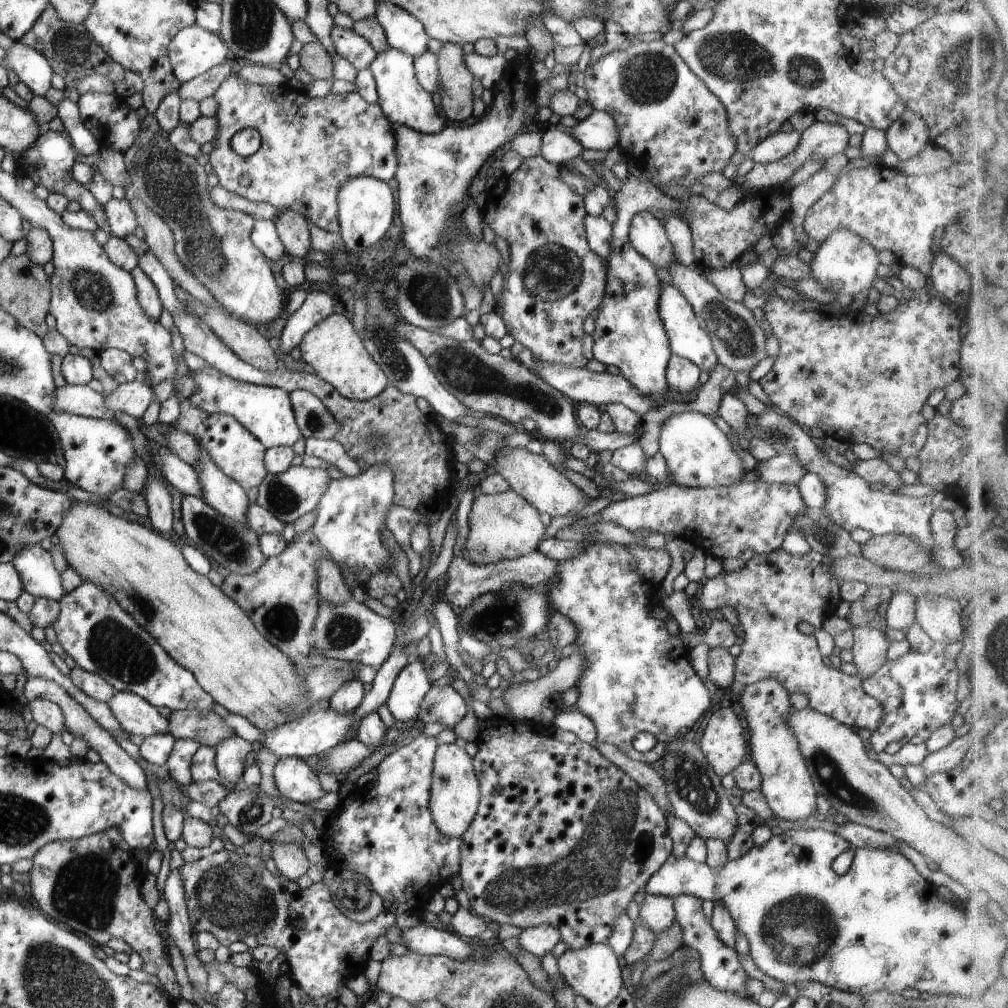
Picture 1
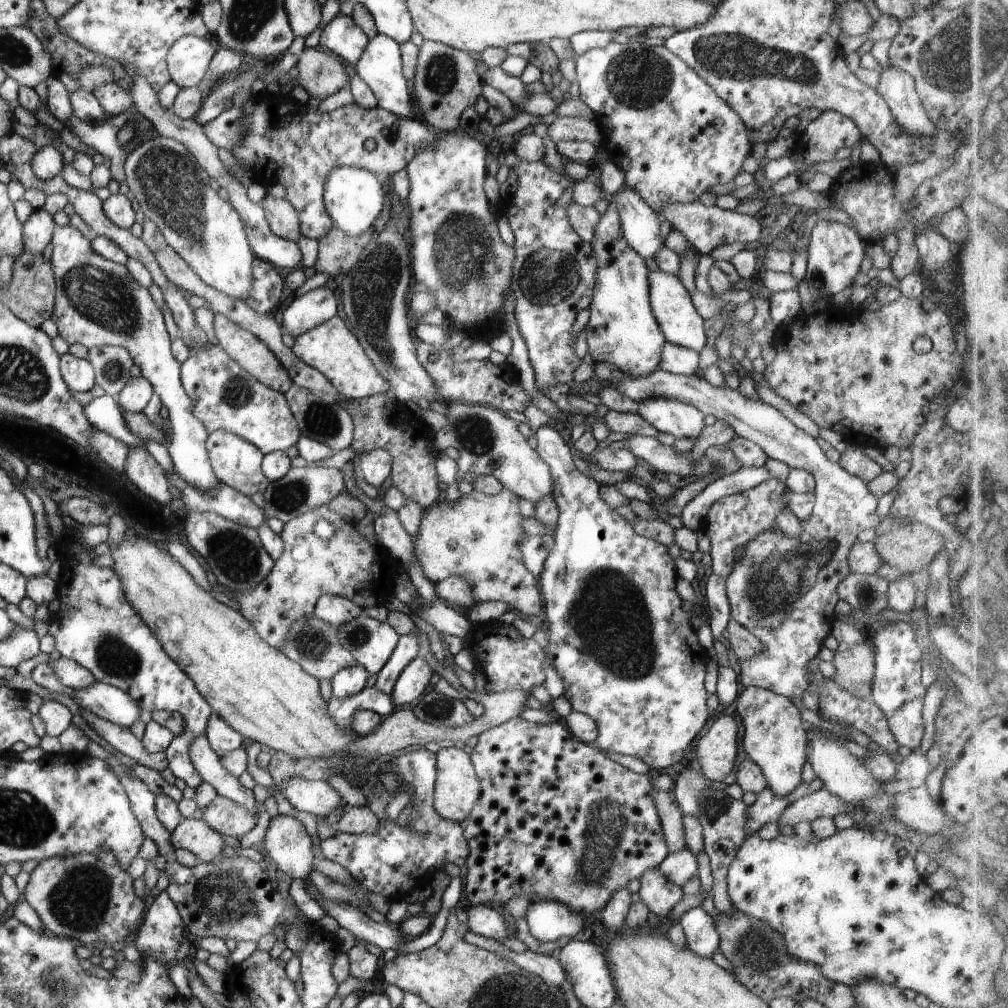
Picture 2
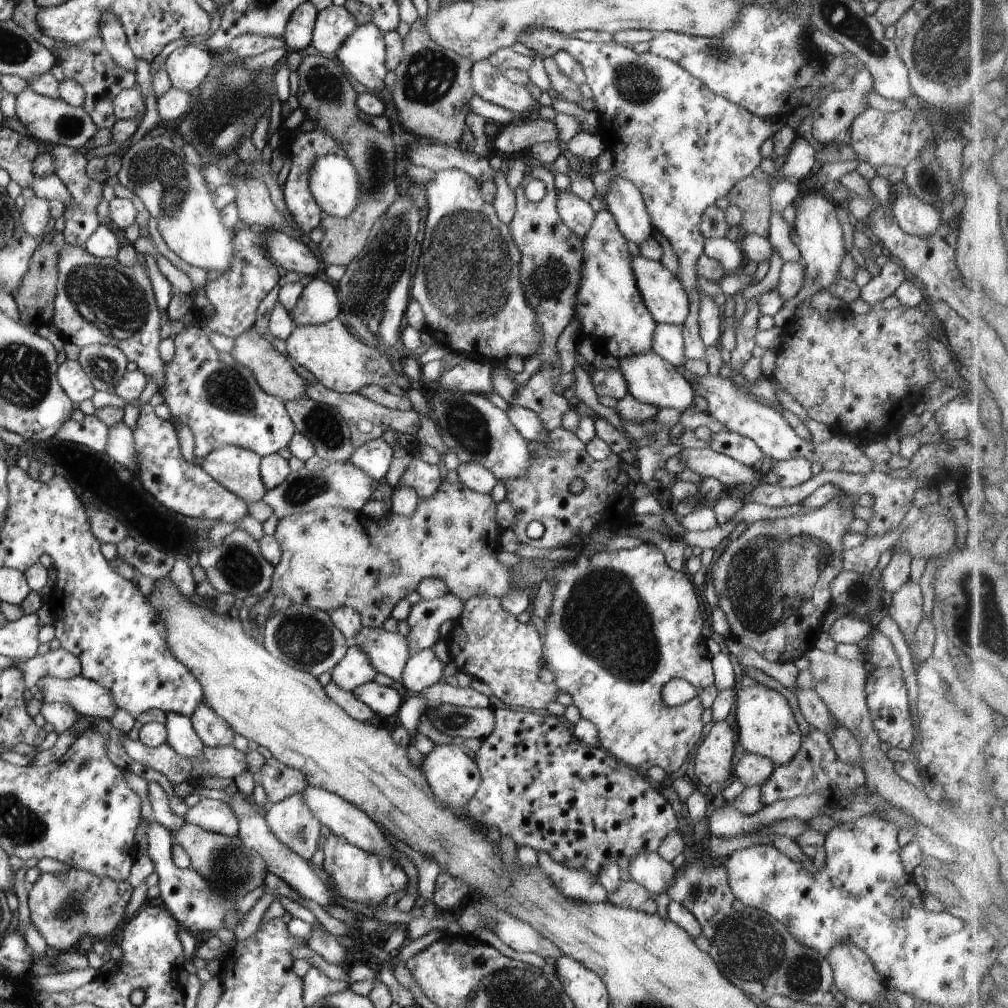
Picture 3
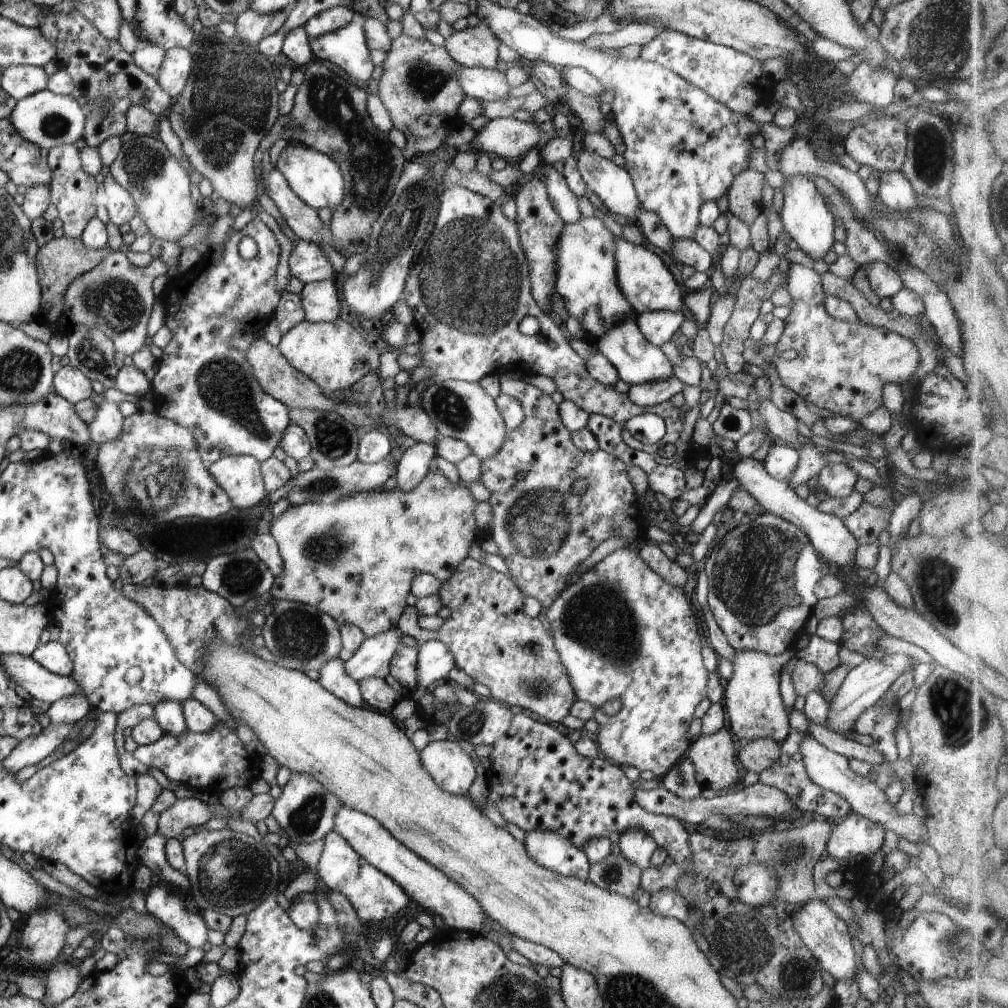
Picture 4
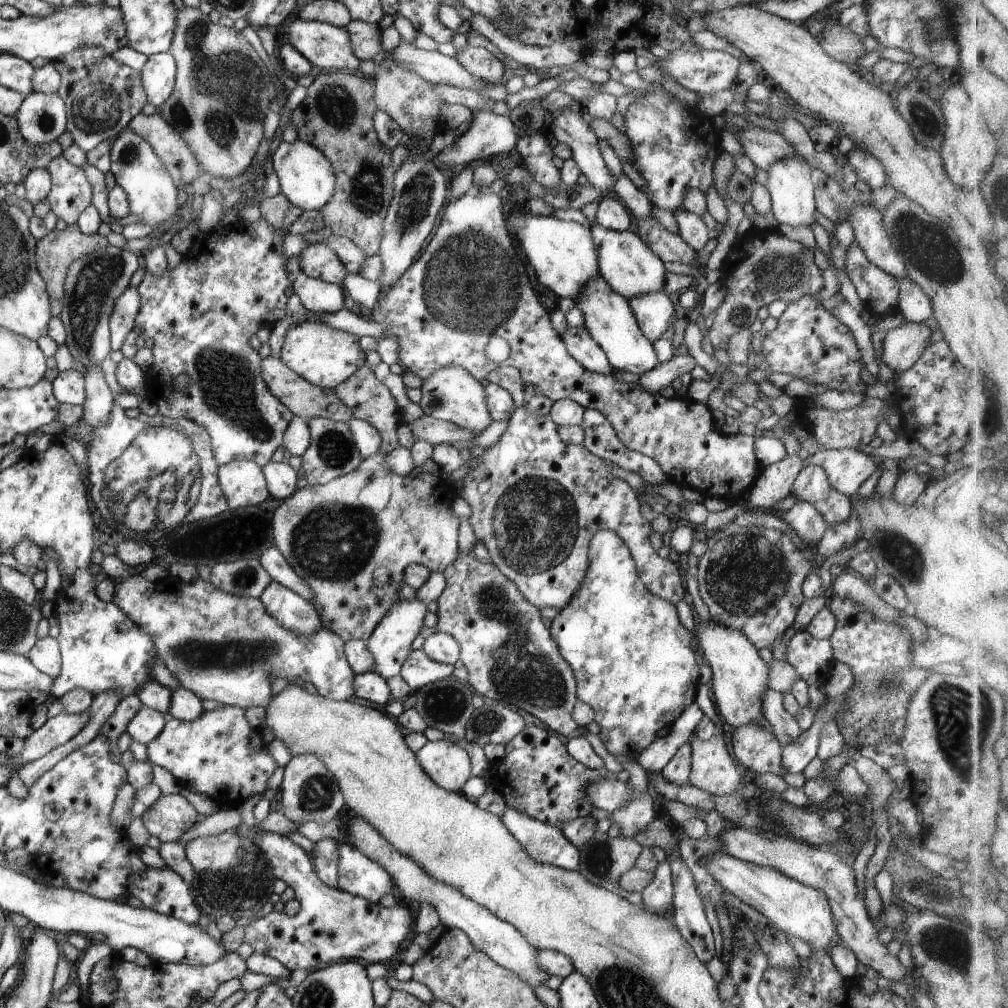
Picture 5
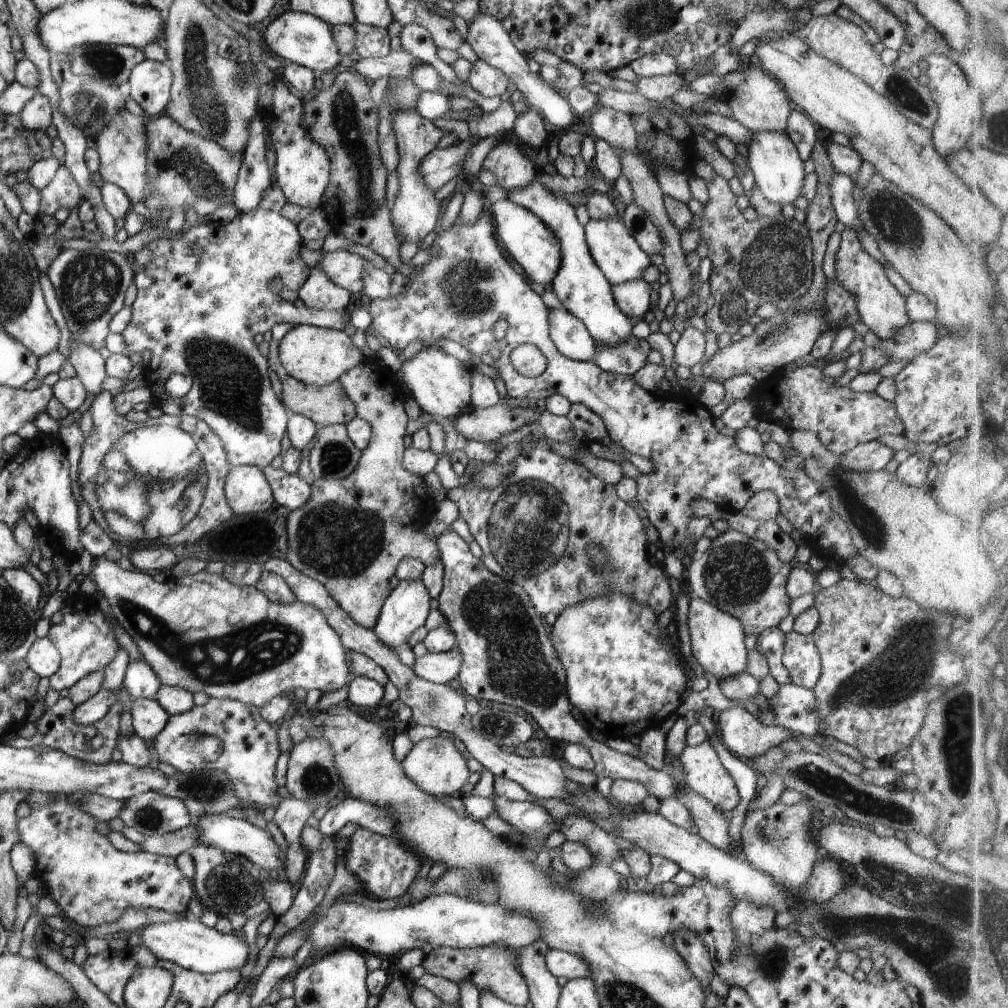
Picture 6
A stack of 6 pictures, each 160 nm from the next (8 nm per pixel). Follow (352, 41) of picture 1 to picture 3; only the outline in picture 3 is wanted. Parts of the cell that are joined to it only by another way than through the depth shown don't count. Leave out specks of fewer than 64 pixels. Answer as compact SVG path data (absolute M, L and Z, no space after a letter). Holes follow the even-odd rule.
M331 3L317 14L311 34L311 50L333 58L357 25L354 15L344 5Z

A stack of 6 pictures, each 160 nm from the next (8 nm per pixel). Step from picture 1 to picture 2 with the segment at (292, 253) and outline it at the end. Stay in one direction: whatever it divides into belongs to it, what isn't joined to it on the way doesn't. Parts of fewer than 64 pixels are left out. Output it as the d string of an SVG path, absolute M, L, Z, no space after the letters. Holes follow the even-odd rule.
M266 194L263 198L262 208L268 226L274 234L295 243L303 235L300 230L299 214L286 199Z

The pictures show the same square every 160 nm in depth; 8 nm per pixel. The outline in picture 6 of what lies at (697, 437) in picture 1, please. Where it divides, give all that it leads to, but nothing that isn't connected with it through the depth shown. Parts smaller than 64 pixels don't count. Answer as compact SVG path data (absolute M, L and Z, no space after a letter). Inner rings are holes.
M536 173L532 182L521 187L514 187L507 192L507 198L514 204L532 211L553 232L561 252L561 263L554 280L552 291L562 302L563 308L579 318L589 330L592 338L602 344L619 345L631 336L632 322L618 308L612 294L611 284L590 254L585 239L585 230L575 214L576 206L545 188L540 183L540 173Z

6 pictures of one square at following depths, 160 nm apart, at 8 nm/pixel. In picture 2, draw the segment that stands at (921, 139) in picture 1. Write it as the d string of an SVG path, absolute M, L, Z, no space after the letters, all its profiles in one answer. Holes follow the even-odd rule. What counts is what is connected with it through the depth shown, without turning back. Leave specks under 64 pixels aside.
M890 66L881 73L876 89L903 129L917 135L936 132L937 126L930 120L910 74Z

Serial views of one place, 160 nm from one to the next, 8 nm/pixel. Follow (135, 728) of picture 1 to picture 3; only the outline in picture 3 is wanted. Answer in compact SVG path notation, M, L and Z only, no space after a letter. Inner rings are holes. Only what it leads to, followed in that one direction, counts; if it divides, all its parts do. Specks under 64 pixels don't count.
M81 674L72 678L44 677L36 681L44 703L69 704L79 716L108 720L118 709L110 690Z

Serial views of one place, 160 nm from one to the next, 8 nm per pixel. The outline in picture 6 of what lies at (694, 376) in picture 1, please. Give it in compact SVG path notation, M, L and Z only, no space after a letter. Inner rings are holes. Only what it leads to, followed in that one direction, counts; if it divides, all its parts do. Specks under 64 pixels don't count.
M644 279L611 285L611 289L618 308L630 318L644 318L655 301L655 290Z

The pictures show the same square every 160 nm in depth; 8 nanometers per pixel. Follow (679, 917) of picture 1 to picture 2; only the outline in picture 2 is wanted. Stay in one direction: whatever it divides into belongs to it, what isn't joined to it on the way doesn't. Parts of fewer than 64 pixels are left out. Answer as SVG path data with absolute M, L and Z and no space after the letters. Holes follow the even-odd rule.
M702 906L684 912L679 922L690 950L707 959L711 959L712 953L719 952L719 932L715 929L713 918Z

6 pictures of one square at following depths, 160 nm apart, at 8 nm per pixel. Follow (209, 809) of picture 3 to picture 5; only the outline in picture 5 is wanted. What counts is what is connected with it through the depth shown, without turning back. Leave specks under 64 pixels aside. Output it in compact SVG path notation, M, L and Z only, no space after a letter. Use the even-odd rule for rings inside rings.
M180 793L162 794L141 814L146 830L160 842L178 841L201 817L194 806Z

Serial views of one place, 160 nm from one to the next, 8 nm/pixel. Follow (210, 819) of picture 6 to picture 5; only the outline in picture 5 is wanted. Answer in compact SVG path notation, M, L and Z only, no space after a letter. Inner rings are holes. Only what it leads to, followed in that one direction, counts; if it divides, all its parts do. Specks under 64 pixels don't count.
M256 830L255 833L242 838L248 838L253 843L256 843L256 846L258 846L258 848L262 850L262 852L266 855L269 865L272 867L273 873L280 879L284 880L287 886L290 886L290 888L294 890L295 898L298 899L298 902L301 906L301 909L294 916L288 916L284 911L281 911L279 913L276 911L272 911L266 917L259 920L252 920L248 926L244 927L245 942L248 942L248 944L250 944L256 952L263 952L268 954L268 956L275 958L276 960L278 960L278 962L281 962L289 970L292 970L293 968L298 968L300 966L314 967L316 964L322 964L322 962L326 962L326 964L329 964L336 961L345 960L355 960L360 961L364 964L374 964L383 963L386 962L386 960L390 960L390 958L392 958L392 956L394 956L394 954L398 952L400 944L402 944L402 942L404 942L406 938L410 938L410 934L412 934L412 930L415 925L415 907L408 904L406 901L400 900L397 905L394 905L392 907L384 907L382 905L379 905L378 903L372 904L371 902L368 902L368 900L366 900L365 898L354 896L353 894L340 890L339 888L330 888L327 884L324 884L324 882L322 882L322 880L320 880L320 877L316 874L313 860L311 859L312 856L310 856L309 853L302 849L302 847L296 845L289 838L283 837L278 833Z

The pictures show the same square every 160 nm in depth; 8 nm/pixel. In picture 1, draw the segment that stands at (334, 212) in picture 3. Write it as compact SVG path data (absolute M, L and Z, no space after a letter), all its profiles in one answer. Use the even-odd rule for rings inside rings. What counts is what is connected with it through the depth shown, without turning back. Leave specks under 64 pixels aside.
M358 176L350 178L338 192L338 222L340 222L340 236L346 249L358 257L380 242L393 226L396 214L396 198L386 181L373 177Z

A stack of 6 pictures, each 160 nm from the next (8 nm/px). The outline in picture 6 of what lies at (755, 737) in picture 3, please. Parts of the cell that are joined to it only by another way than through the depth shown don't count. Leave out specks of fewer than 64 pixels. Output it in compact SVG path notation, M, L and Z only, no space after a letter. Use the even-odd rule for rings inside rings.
M691 597L687 608L687 627L693 657L704 671L712 672L719 682L732 675L746 673L749 651L744 645L746 632L733 614L725 613L700 597Z

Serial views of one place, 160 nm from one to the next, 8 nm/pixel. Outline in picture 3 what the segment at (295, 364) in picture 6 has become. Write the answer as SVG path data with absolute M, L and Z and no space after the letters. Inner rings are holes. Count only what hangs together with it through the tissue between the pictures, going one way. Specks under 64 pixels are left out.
M337 318L323 325L298 325L285 342L288 356L294 364L312 372L316 380L337 393L356 393L363 386L373 384L384 388L390 383L402 389L414 387L410 386L411 380L395 367L391 359L361 338L354 338Z

